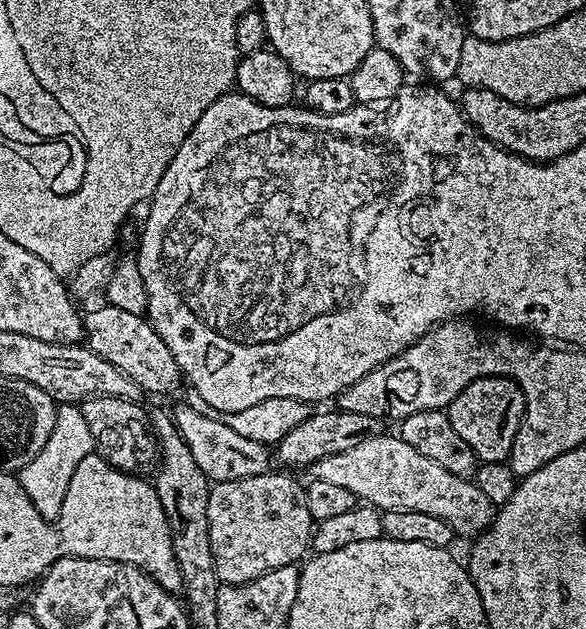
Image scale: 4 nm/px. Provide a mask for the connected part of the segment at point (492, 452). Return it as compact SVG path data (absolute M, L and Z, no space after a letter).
M483 376L475 380L446 409L447 417L453 422L453 430L473 446L476 457L483 462L503 462L511 455L517 430L525 419L527 403L523 391L513 380L504 376Z

